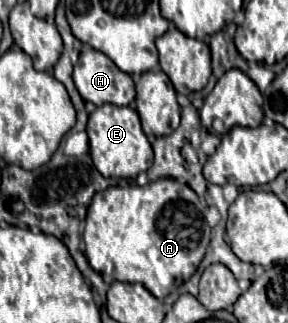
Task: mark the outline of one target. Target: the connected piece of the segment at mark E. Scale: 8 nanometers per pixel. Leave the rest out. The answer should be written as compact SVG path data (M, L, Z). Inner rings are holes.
M115 104L99 106L89 116L87 134L93 164L105 178L137 178L137 174L147 170L153 162L151 144L141 130L137 112L129 106L115 106Z

